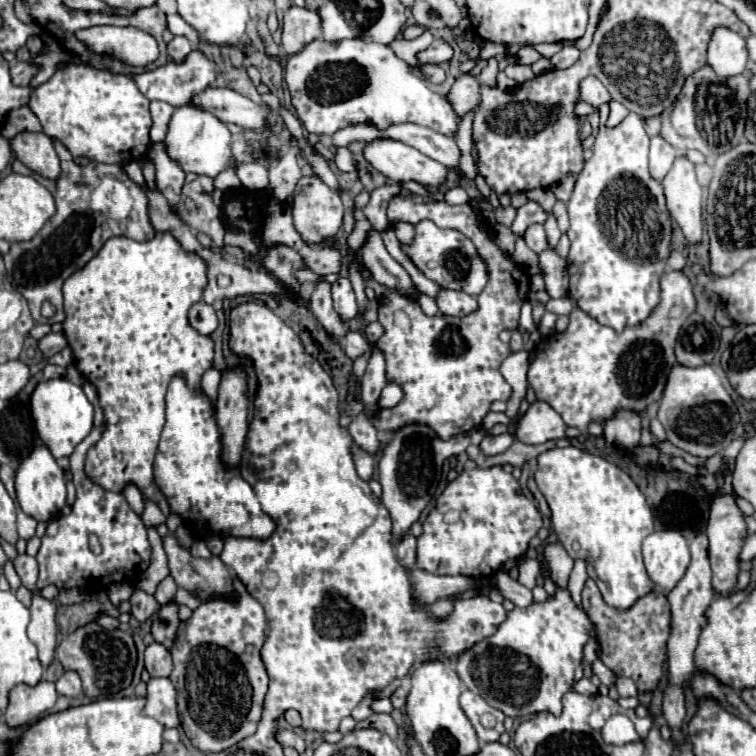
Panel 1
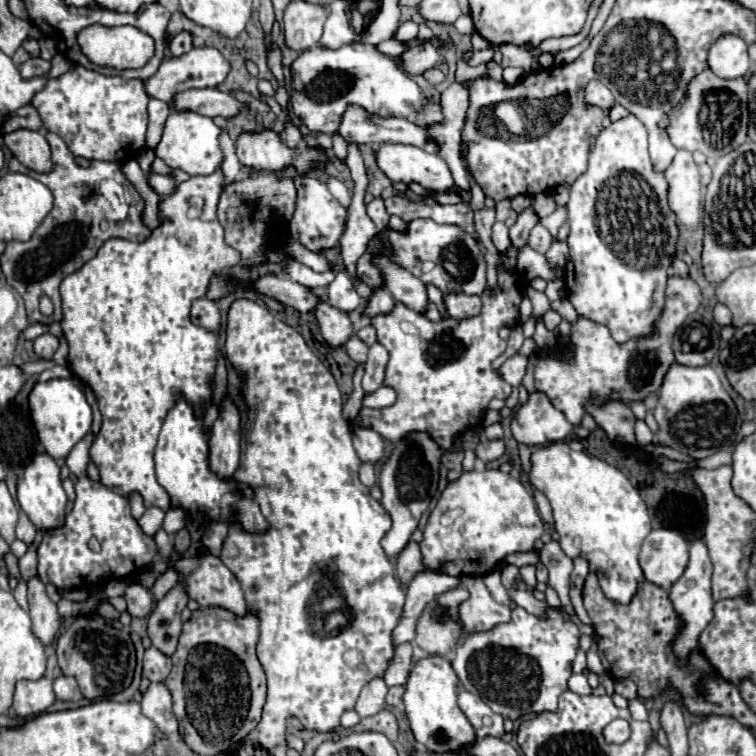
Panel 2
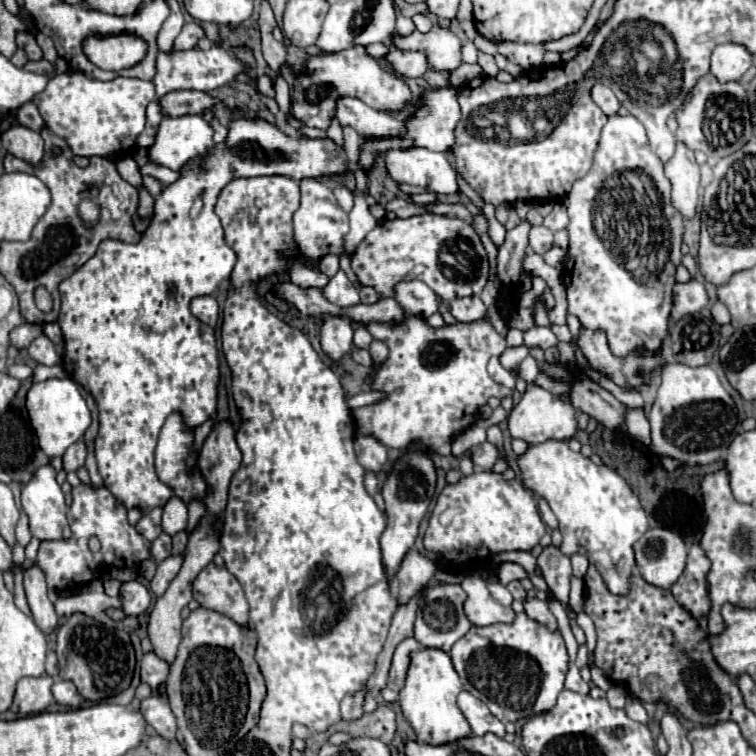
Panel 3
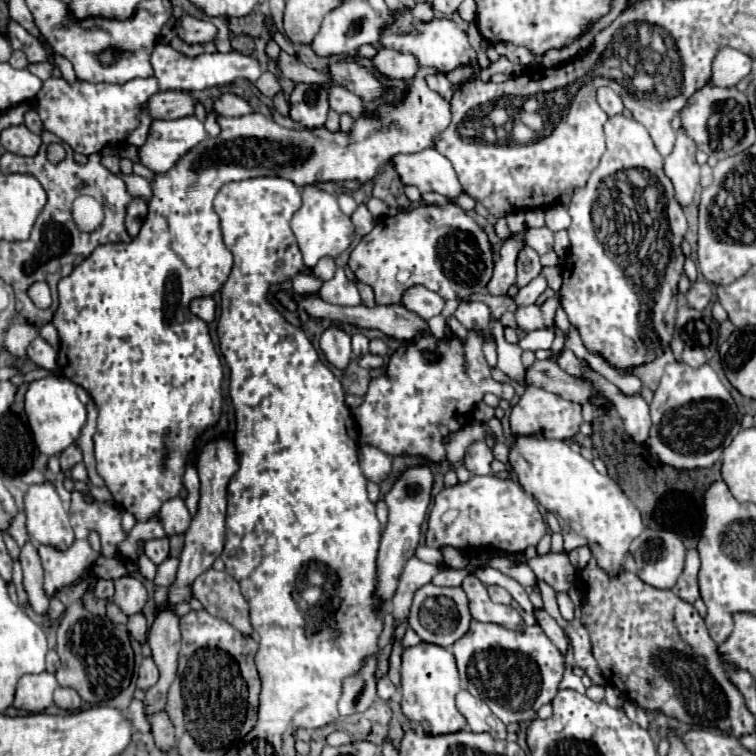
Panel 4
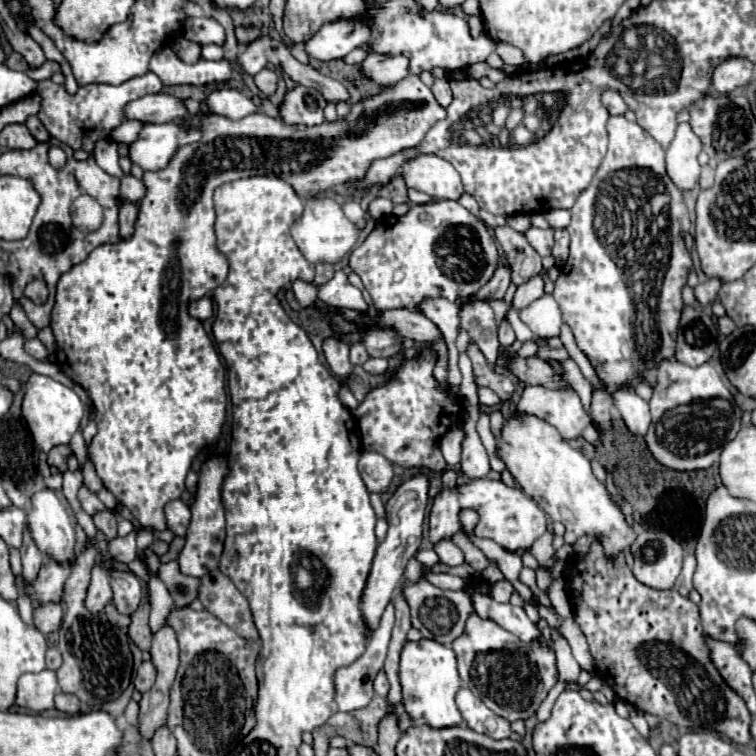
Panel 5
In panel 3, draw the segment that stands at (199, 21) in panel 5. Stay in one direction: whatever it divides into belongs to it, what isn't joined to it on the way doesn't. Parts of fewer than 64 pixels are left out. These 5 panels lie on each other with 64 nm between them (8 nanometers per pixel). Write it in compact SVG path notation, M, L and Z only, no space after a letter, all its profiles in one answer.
M186 22L182 32L178 34L178 38L174 40L174 50L190 50L196 48L198 40L204 38L204 30L200 24L196 22Z

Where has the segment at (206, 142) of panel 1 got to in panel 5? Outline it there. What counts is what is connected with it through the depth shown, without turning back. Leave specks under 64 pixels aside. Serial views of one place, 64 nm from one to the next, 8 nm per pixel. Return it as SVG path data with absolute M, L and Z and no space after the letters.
M178 122L146 124L142 128L142 136L128 146L128 158L142 170L162 170L180 146L198 140L198 128L184 130Z

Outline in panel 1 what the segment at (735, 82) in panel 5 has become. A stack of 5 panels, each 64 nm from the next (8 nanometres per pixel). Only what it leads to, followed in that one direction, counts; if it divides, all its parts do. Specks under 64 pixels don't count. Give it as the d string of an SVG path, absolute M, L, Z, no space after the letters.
M716 28L708 46L708 64L714 68L714 72L730 78L742 74L746 70L746 62L746 40L728 28Z

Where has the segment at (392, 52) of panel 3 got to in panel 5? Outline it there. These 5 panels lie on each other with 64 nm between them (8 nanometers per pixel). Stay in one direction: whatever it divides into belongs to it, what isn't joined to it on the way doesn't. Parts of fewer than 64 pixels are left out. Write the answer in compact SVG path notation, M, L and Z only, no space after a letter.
M370 52L362 60L362 74L378 86L392 86L394 82L408 76L408 60L404 56L382 56Z

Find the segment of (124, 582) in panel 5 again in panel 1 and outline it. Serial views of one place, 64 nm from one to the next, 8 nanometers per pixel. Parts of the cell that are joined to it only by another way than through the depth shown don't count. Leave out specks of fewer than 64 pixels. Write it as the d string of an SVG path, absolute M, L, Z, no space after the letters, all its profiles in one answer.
M138 588L132 592L132 596L130 596L128 602L132 604L130 614L138 622L146 622L150 616L154 616L160 610L160 604L154 600L154 596L150 596L150 594L146 594L144 590L138 590Z

